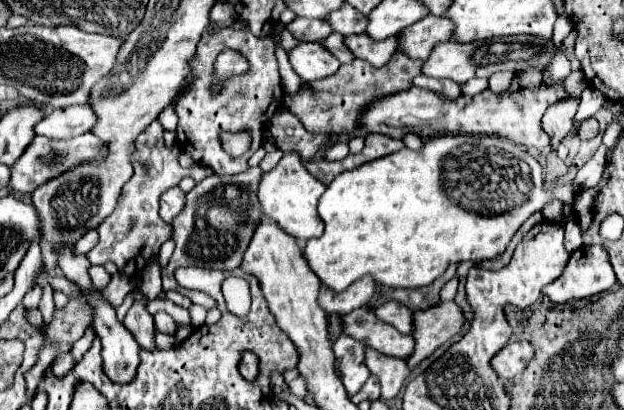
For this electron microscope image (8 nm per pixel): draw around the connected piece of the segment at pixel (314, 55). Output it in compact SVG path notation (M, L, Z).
M299 43L287 55L293 63L293 69L305 83L325 79L341 65L321 43Z

